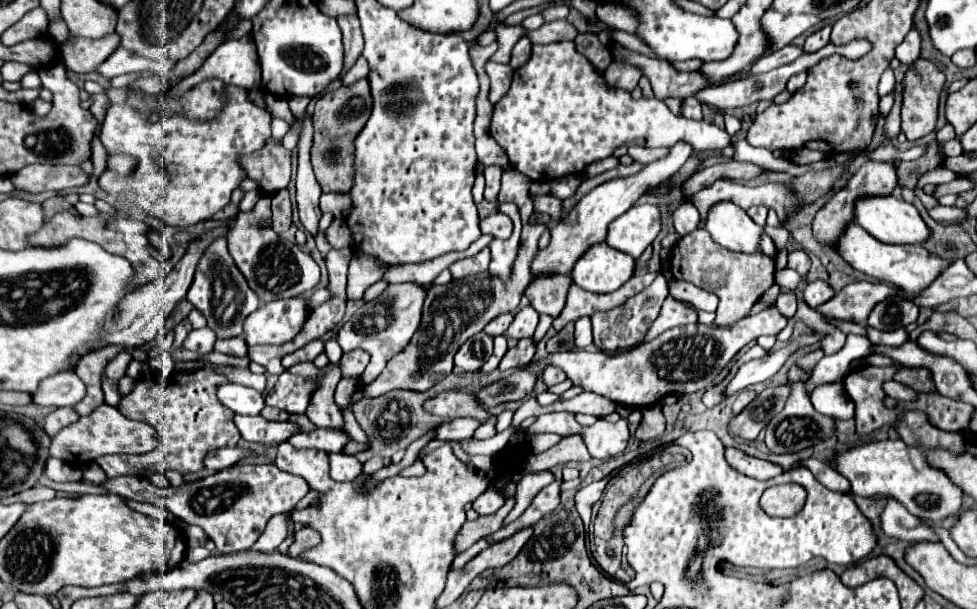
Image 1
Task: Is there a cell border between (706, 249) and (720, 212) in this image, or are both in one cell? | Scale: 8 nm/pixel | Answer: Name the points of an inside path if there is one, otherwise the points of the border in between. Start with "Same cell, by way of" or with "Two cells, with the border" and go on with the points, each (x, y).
Two cells, with the border (705, 228), (715, 243), (727, 249), (742, 251), (743, 253), (752, 253), (759, 250)

